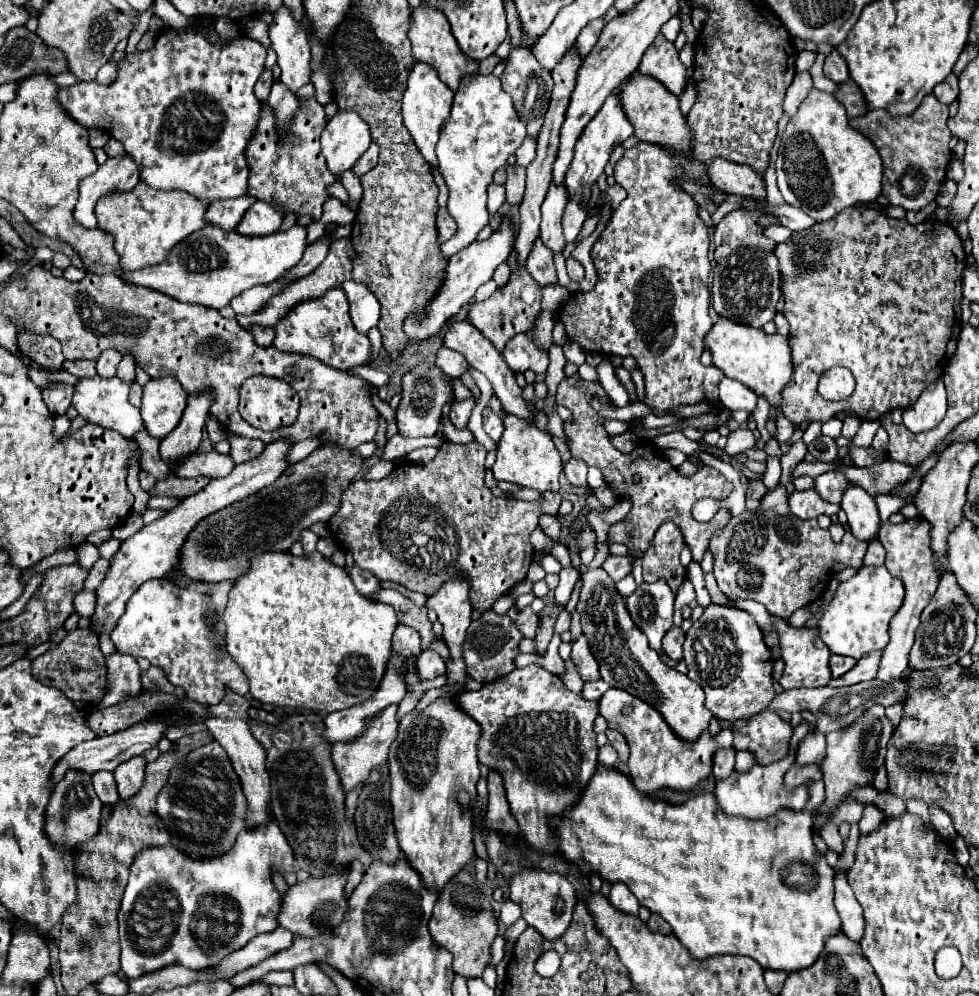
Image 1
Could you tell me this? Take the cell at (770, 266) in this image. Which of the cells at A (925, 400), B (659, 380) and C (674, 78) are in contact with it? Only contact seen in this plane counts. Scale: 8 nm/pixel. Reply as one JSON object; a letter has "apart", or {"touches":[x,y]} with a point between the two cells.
{"A":"apart","B":{"touches":[710,295]},"C":"apart"}

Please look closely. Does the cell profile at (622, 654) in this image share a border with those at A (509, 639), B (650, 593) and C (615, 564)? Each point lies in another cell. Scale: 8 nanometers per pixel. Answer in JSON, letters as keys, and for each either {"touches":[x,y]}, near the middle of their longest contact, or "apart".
{"A":"apart","B":{"touches":[638,627]},"C":{"touches":[608,574]}}

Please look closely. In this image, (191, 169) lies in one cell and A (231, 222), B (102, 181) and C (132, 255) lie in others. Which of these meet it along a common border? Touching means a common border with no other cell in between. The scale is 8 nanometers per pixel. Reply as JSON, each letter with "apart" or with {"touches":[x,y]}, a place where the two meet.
{"A":{"touches":[227,198]},"B":{"touches":[135,164]},"C":{"touches":[174,189]}}

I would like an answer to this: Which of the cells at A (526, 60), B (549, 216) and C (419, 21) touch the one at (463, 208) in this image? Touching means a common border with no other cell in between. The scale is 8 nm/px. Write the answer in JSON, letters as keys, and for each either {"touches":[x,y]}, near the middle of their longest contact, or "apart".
{"A":{"touches":[514,106]},"B":"apart","C":{"touches":[464,75]}}

